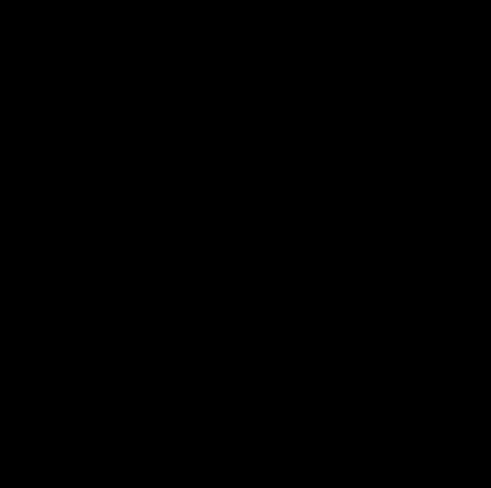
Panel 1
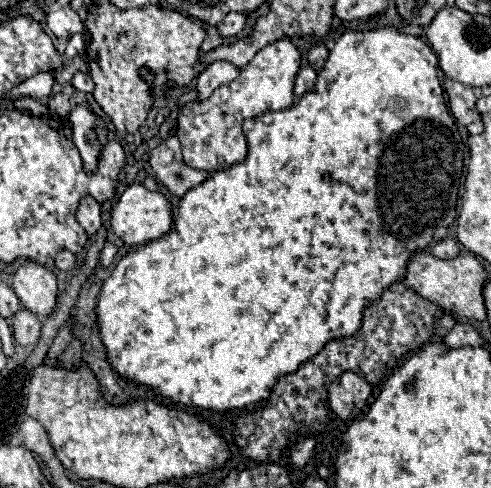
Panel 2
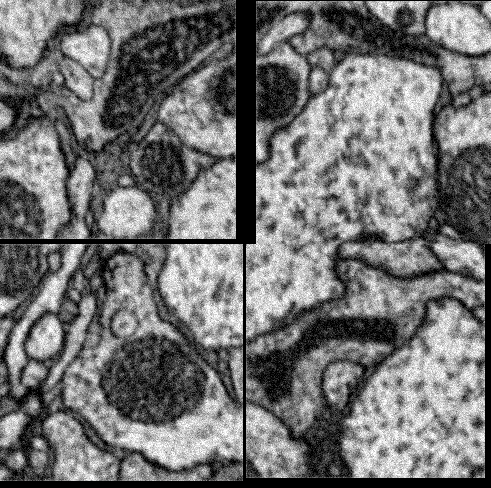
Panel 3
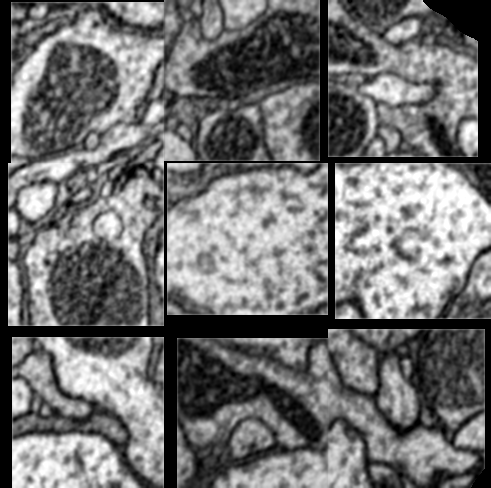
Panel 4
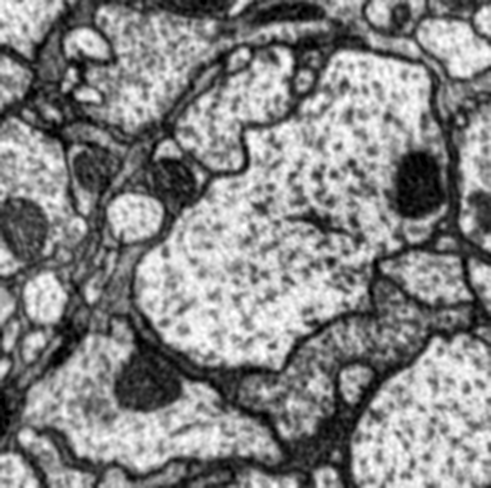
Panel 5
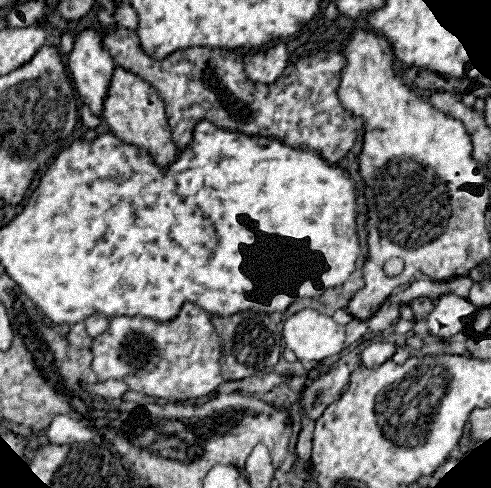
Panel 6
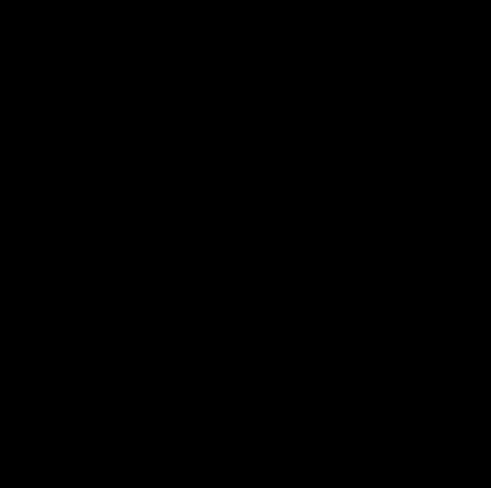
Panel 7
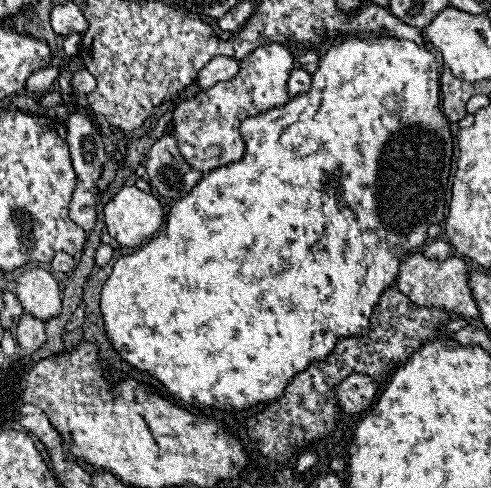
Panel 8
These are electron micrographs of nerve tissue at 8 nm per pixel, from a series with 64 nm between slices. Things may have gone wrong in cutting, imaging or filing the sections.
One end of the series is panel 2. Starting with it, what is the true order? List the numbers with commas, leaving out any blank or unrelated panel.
2, 8, 5, 6, 3, 4

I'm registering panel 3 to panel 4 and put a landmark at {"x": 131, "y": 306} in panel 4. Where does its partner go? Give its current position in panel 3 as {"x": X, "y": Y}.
{"x": 192, "y": 365}

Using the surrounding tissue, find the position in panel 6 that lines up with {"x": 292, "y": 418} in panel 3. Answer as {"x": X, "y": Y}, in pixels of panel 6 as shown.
{"x": 325, "y": 74}

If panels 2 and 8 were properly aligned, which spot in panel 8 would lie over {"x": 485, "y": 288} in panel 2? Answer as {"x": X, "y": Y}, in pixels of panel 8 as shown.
{"x": 480, "y": 292}

